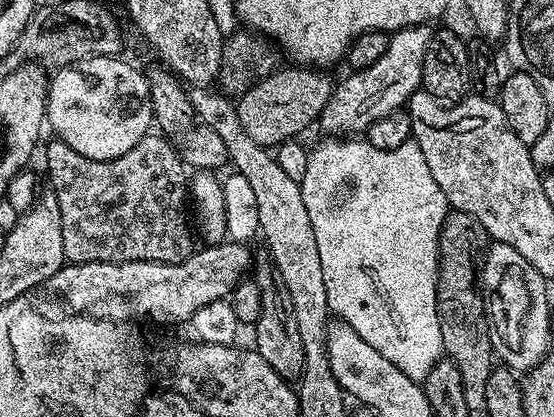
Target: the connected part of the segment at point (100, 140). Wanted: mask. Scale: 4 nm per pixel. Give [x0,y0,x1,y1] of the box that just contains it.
[47,55,154,161]

